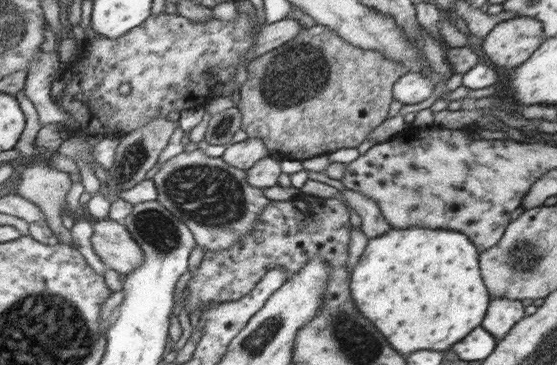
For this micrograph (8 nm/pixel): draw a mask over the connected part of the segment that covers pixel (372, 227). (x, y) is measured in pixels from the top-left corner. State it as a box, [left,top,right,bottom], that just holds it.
[338,188,390,240]

